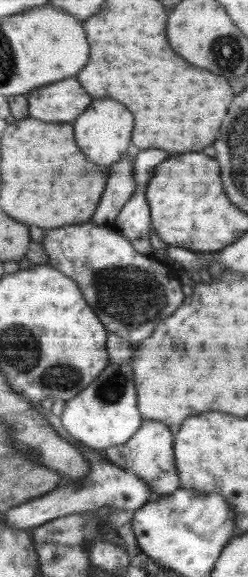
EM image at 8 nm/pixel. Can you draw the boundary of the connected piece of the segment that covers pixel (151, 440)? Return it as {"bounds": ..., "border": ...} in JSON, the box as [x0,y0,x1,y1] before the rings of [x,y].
{"bounds":[105,419,180,501],"border":[[[144,419],[142,426],[124,444],[105,449],[106,460],[112,461],[140,477],[150,485],[150,500],[155,501],[180,488],[176,461],[174,460],[174,435],[168,425],[152,419]]]}

